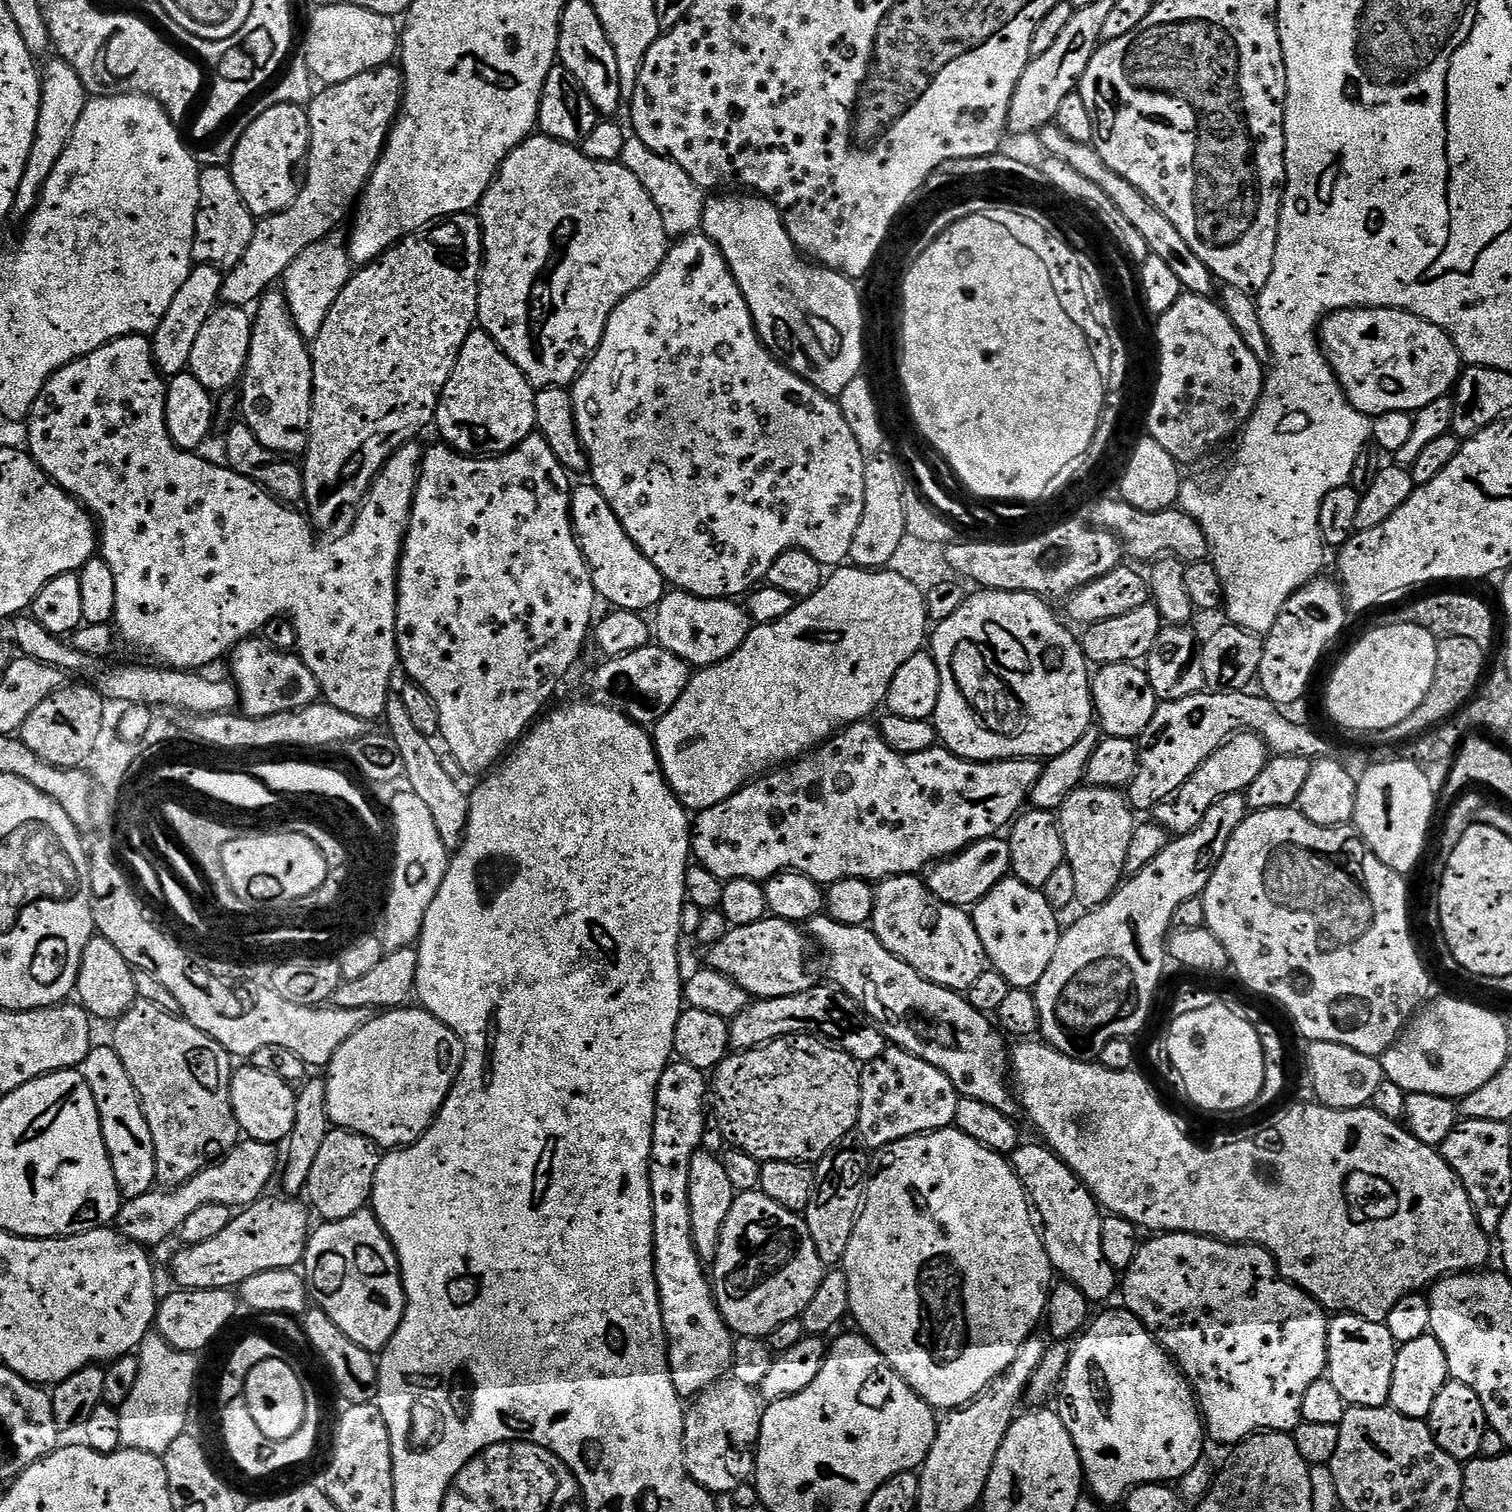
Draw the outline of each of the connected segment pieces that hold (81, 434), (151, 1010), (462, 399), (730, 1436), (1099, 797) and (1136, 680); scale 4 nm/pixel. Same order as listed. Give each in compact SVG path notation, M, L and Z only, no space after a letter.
M123 336L94 350L94 354L86 354L56 371L38 394L32 407L32 415L26 421L26 427L28 427L26 448L32 459L36 461L36 465L59 488L75 496L92 513L98 525L98 552L110 566L110 571L114 573L114 602L116 603L114 628L119 639L123 643L125 640L130 647L153 656L156 659L153 661L157 665L177 670L204 670L207 664L212 664L223 656L225 659L242 641L253 639L257 634L263 633L266 625L275 616L285 616L291 620L296 631L298 655L314 674L323 699L329 704L338 706L338 710L346 710L346 714L354 714L354 718L362 718L369 722L379 721L384 715L389 696L393 695L392 675L398 672L400 664L400 651L396 637L400 555L404 549L404 535L408 532L412 503L416 498L416 487L420 481L418 469L424 461L425 449L419 448L419 443L416 442L402 445L384 463L384 469L376 475L376 481L369 488L362 507L355 513L357 516L352 529L337 540L316 541L317 529L303 511L281 504L258 482L238 474L223 463L211 464L196 452L184 452L180 449L170 438L166 426L167 393L165 377L157 368L156 359L152 353L151 339L148 336Z
M137 999L126 1014L115 1021L110 1047L122 1058L130 1082L140 1096L140 1105L150 1122L150 1134L154 1134L154 1154L156 1155L156 1183L165 1189L176 1188L194 1178L209 1164L218 1161L242 1139L238 1122L230 1102L230 1082L234 1071L233 1057L228 1055L214 1038L202 1034L183 1016L166 1014L158 1006Z
M473 330L466 342L462 342L450 382L446 382L440 395L434 428L440 431L439 439L443 443L465 456L501 456L537 431L536 394L537 389L533 388L526 374L510 362L494 338L483 330Z
M727 1376L701 1392L684 1417L683 1461L686 1462L687 1473L713 1494L731 1493L747 1483L755 1473L755 1449L760 1440L762 1416L763 1407L755 1389L738 1382L733 1376Z
M1081 786L1064 799L1058 809L1064 859L1074 870L1075 895L1081 909L1102 906L1120 889L1126 873L1126 854L1138 823L1137 813L1119 788Z
M1135 663L1106 664L1097 672L1100 673L1091 677L1092 706L1101 733L1127 740L1143 737L1146 726L1150 726L1150 718L1154 718L1158 703L1147 671L1139 663Z

